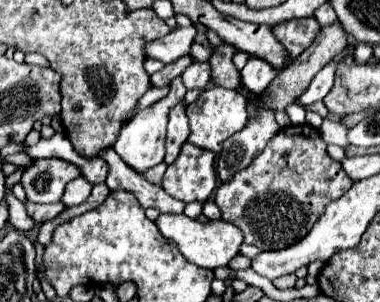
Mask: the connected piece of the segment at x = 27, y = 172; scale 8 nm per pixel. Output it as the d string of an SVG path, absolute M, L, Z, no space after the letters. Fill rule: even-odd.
M36 159L22 173L22 187L28 201L34 203L56 203L64 193L64 185L82 171L78 165L64 159Z

